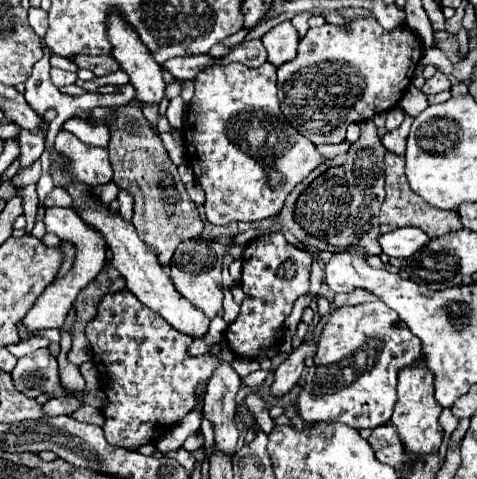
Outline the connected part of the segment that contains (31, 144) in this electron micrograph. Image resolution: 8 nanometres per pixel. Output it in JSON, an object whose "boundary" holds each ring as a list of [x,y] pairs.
{"boundary":[[[21,130],[21,134],[19,134],[19,148],[21,148],[21,154],[19,154],[19,170],[17,170],[17,174],[21,170],[29,168],[43,154],[43,150],[45,150],[43,134],[33,134],[33,132]]]}

